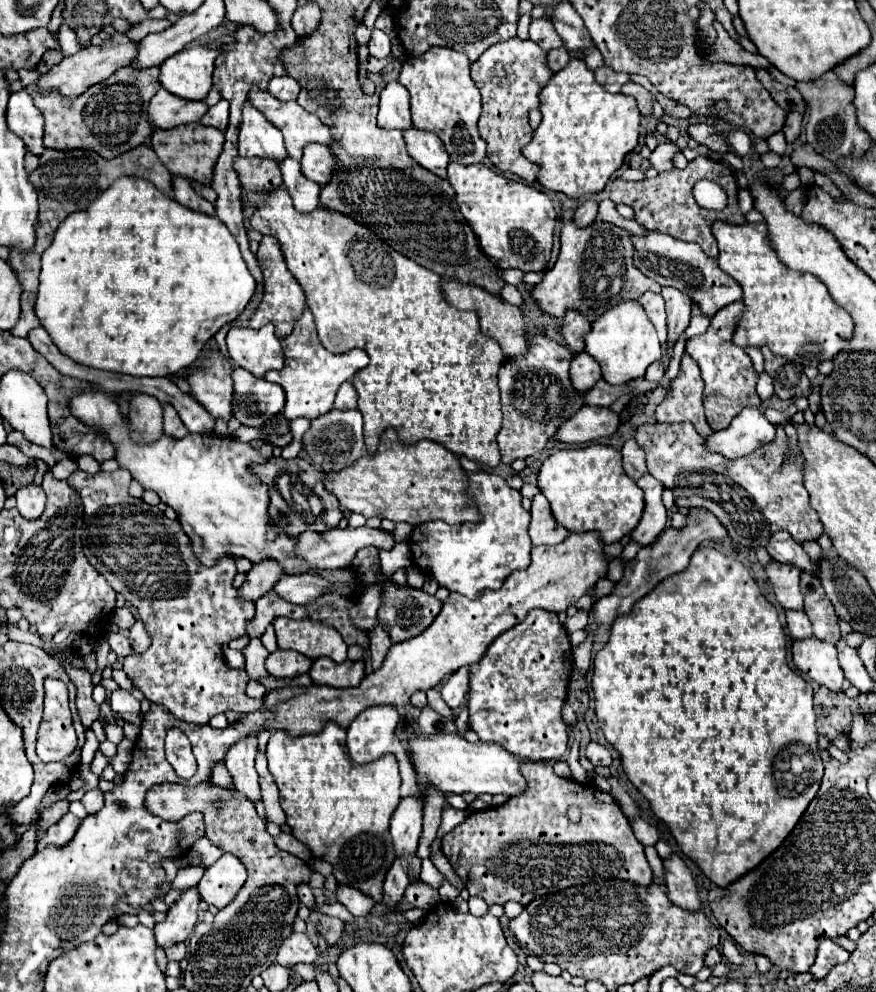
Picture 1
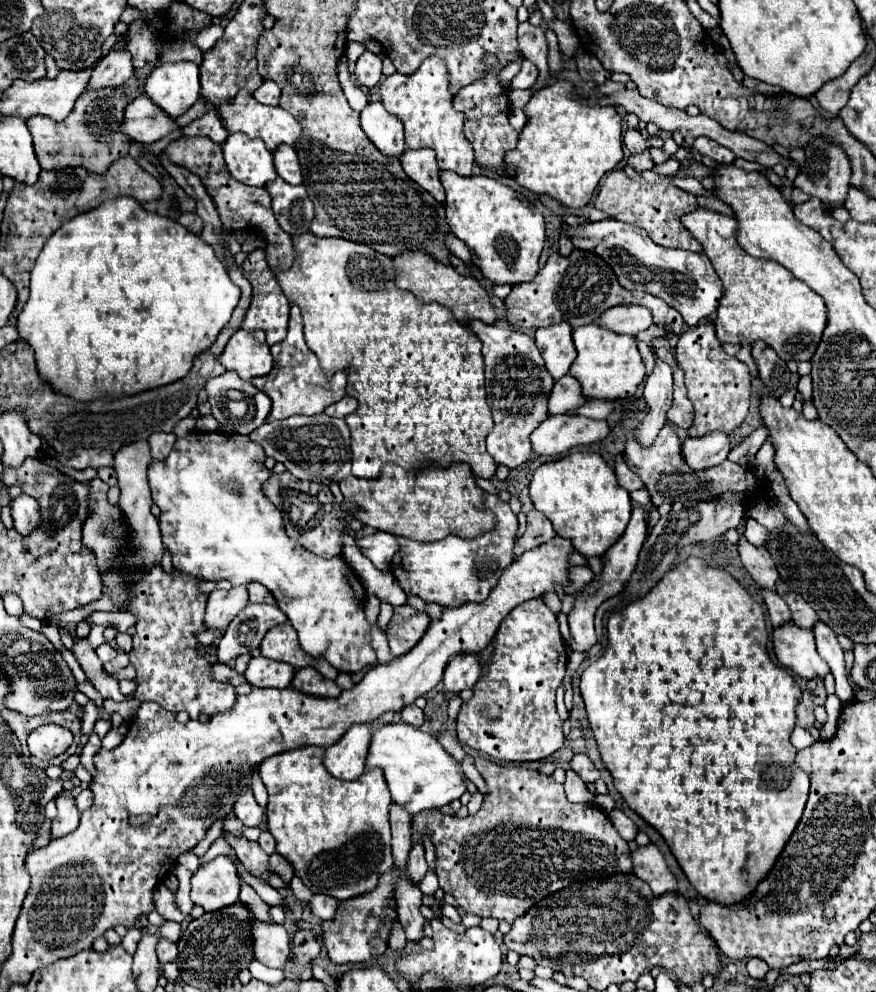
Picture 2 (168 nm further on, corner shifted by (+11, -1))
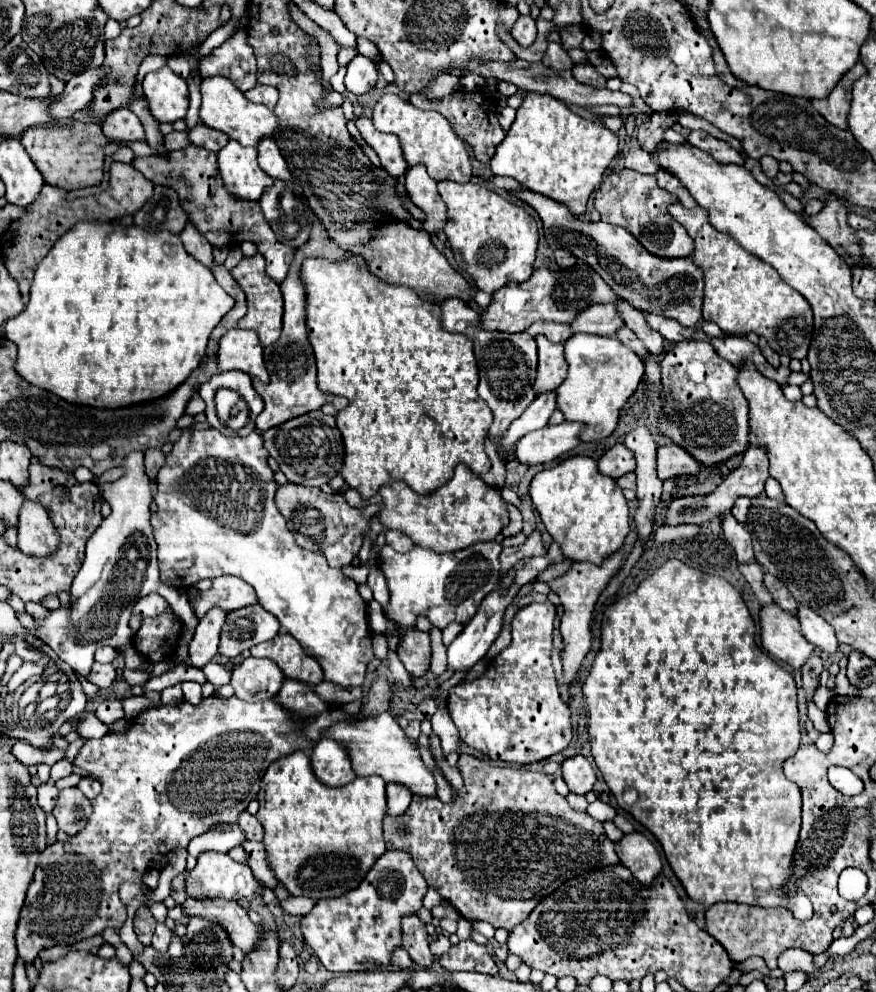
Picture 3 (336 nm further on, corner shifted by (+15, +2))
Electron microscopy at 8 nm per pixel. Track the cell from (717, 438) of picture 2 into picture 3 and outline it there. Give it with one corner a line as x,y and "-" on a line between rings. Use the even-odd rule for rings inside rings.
677,444
657,448
657,476
661,480
689,476
695,474
699,468
699,462
695,458
689,458
689,454
681,450

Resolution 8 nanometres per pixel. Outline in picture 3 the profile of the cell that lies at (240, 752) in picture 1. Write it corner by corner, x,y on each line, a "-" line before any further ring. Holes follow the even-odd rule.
243,812
241,814
241,818
237,820
237,824
239,824
239,828
243,830
243,834
245,834
245,838
247,840
263,840
263,826
259,824
259,820
255,818
255,816
251,816
249,812

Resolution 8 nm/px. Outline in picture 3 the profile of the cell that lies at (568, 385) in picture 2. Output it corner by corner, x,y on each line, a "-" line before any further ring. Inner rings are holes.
555,392
549,394
541,394
541,398
535,398
529,408
507,428
507,432
501,438
501,450
499,450
499,458
503,462
507,462
507,450
511,450
517,440
533,430
539,430
541,426
547,424
549,416
555,410

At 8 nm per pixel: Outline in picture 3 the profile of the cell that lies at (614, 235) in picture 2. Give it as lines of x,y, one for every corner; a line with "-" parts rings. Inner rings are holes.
517,188
509,192
535,208
539,218
543,220
545,240
553,250
565,248
573,256
589,264
619,298
627,300
641,312
677,320
681,326
693,328
699,324
703,304
703,270
693,264
693,258
657,258
637,246
637,240
625,228
573,218
573,214
563,204
527,188

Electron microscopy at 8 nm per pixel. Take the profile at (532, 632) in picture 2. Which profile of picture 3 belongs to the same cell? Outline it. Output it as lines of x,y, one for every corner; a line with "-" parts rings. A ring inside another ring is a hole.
533,602
525,606
523,610
519,610
513,618
511,646
499,652
494,663
480,678
470,683
459,683
449,692
447,710
451,720
459,728
461,740
467,746
489,756
491,760
503,760
513,764
533,764
565,750
571,742
569,708
559,698
555,672
553,672
553,666
549,664
553,622
555,622
555,606
551,602
543,602
543,604

